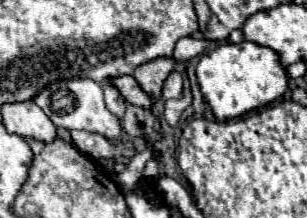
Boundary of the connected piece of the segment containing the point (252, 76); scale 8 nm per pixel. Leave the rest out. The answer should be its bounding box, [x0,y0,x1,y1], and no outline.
[197,40,289,120]

